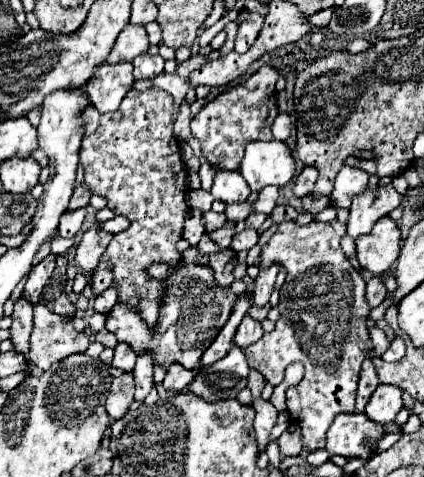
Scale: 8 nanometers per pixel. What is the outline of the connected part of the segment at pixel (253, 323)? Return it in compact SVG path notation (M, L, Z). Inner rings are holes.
M244 316L240 326L238 326L238 332L234 336L234 344L240 346L240 348L246 348L246 346L254 344L256 340L260 340L262 334L264 334L264 330L262 330L260 322L250 318L250 316Z

